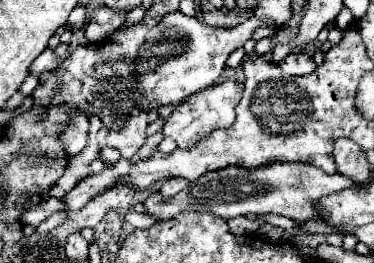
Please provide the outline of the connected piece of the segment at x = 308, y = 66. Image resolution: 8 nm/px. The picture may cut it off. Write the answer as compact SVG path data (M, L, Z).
M290 53L278 63L278 67L288 75L306 75L312 73L318 65L308 53Z

